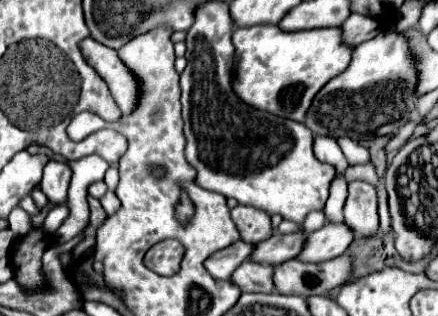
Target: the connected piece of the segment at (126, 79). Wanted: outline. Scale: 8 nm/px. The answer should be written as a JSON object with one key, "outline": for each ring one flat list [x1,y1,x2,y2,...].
{"outline":[[86,37,86,41,80,43,80,51,84,53,88,65,92,65,92,69,96,69,96,73,106,81,120,111,130,113,138,103,138,85,136,77,118,59,118,53,100,45,92,37]]}

